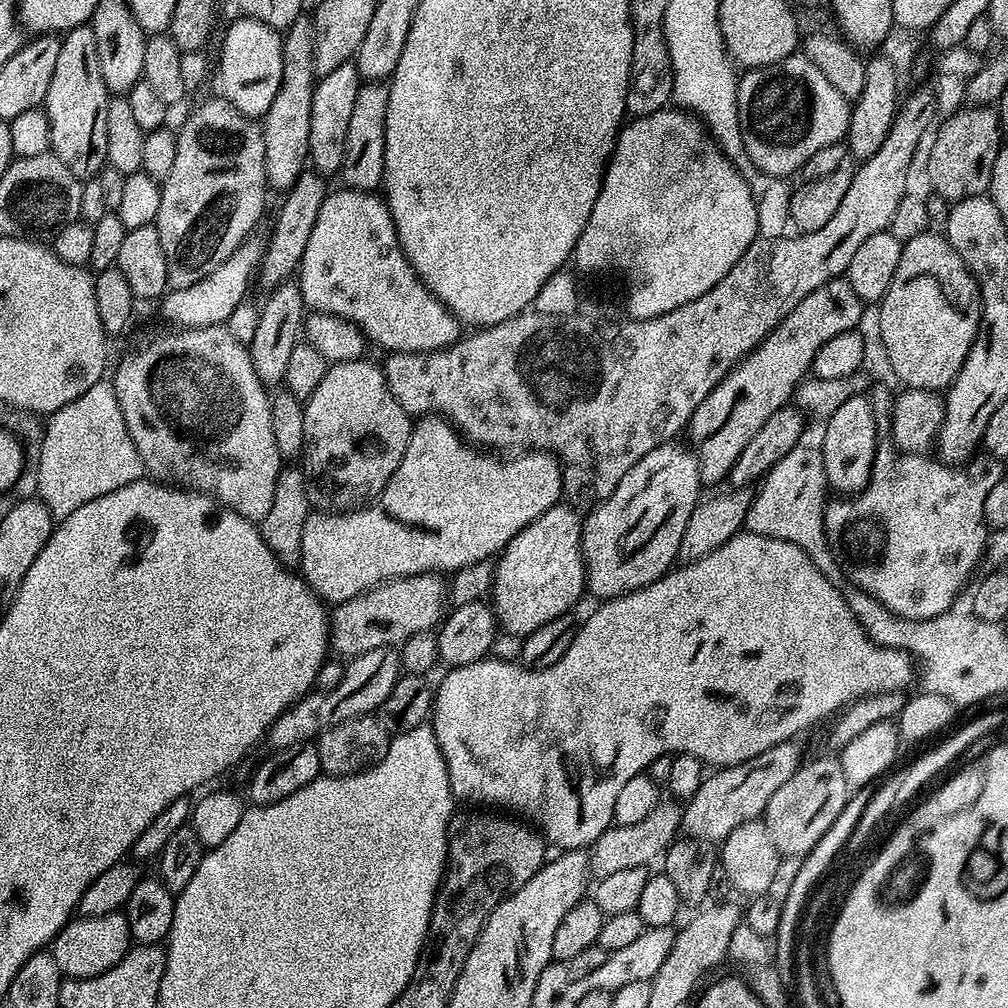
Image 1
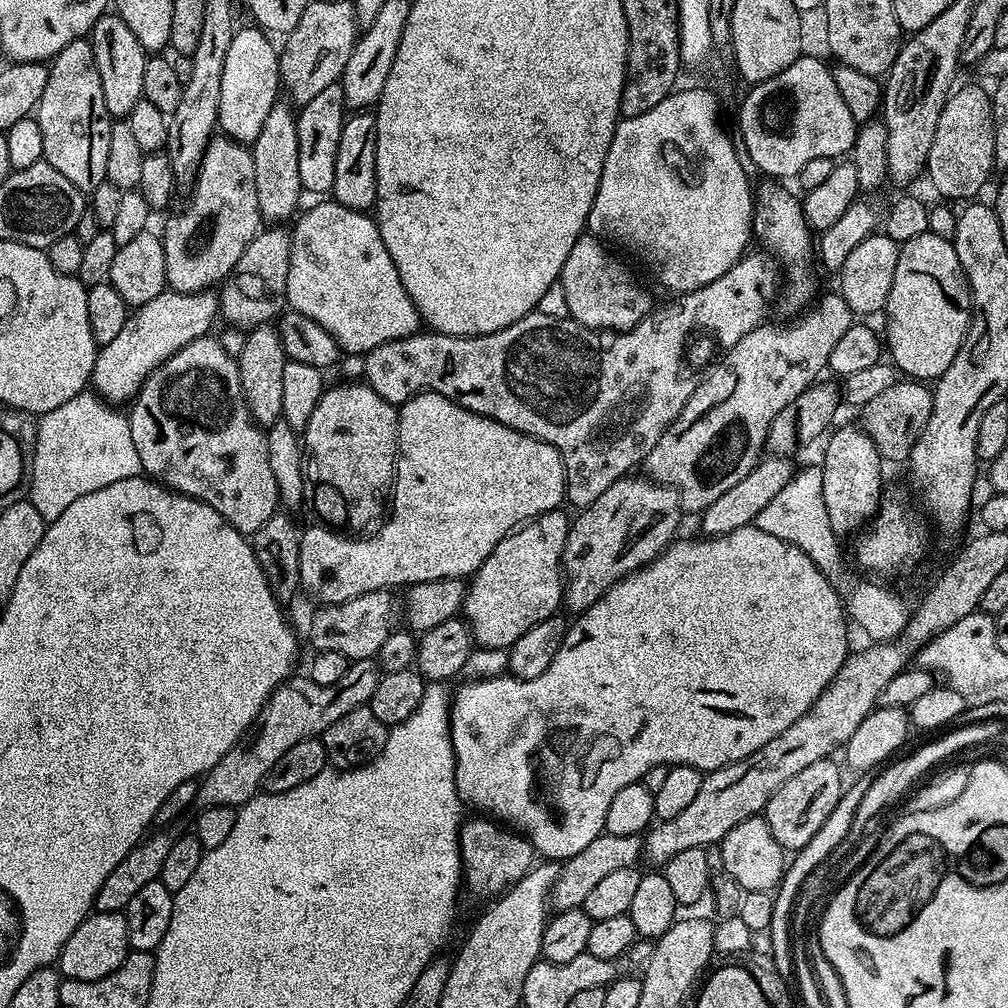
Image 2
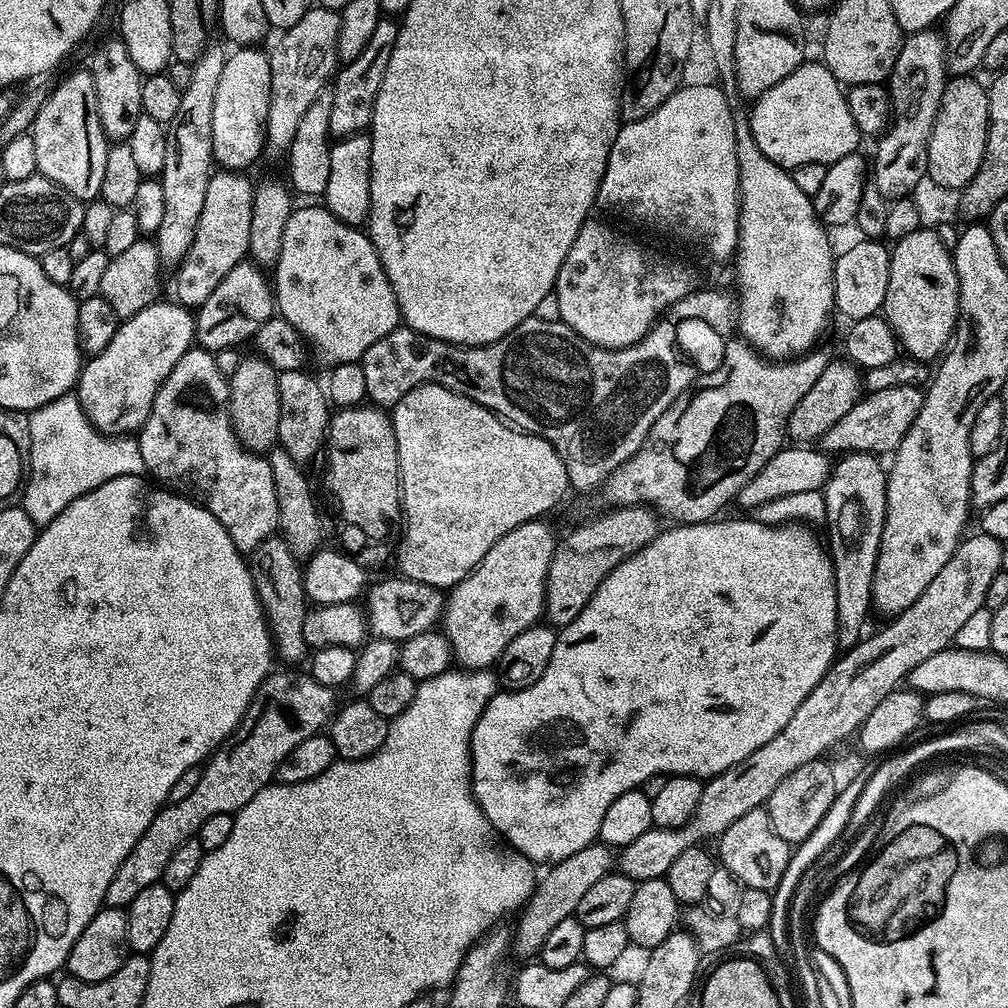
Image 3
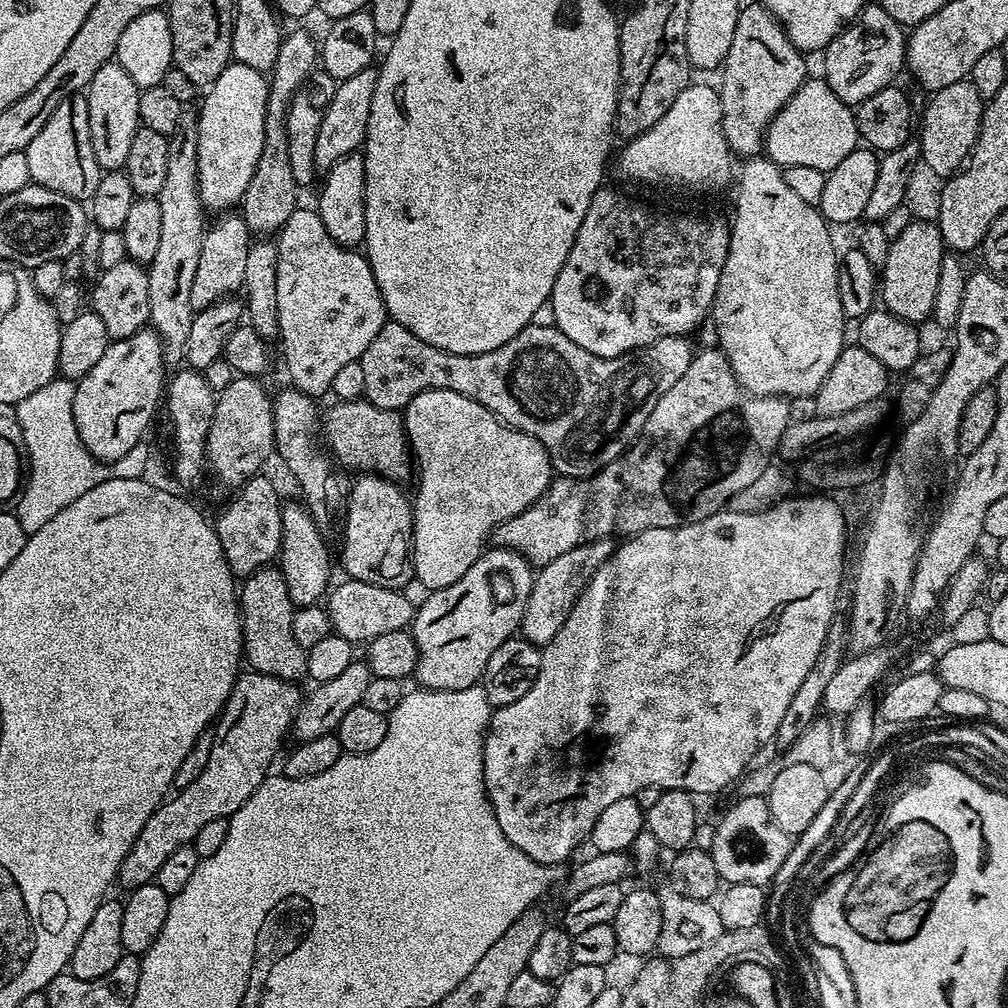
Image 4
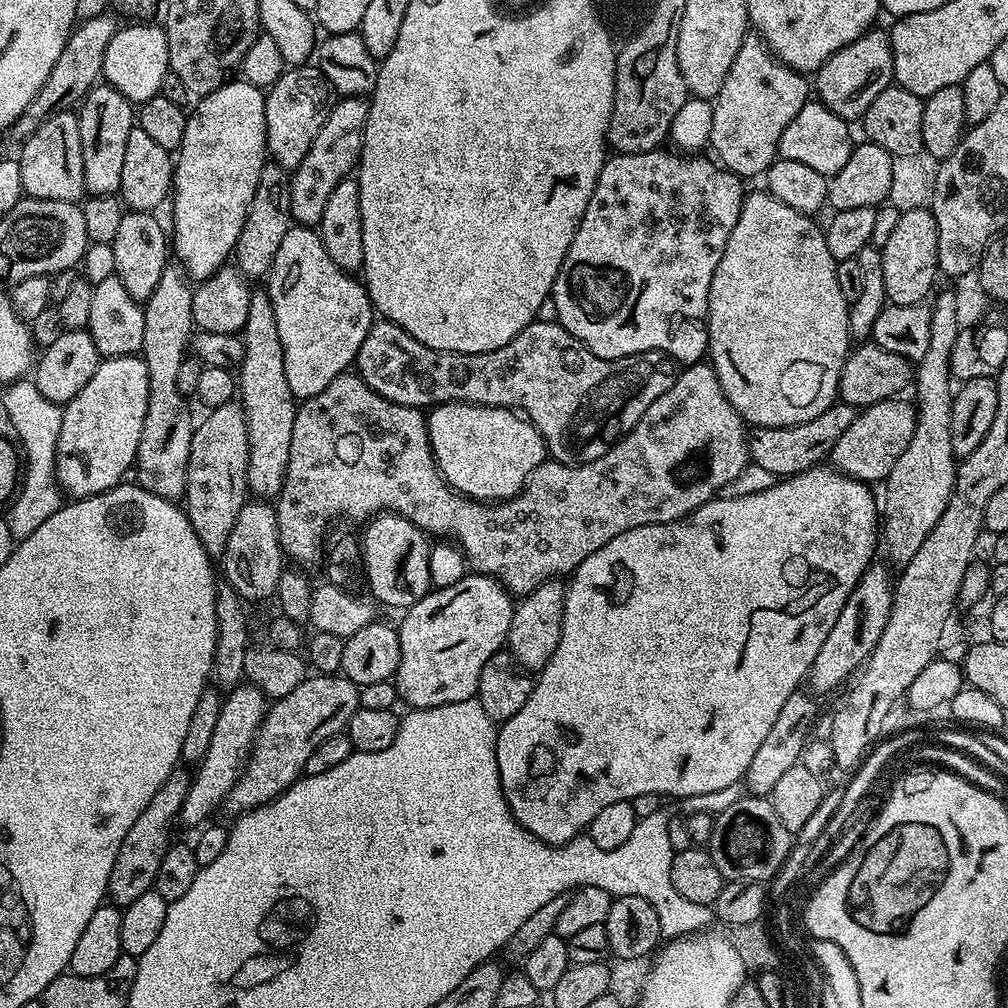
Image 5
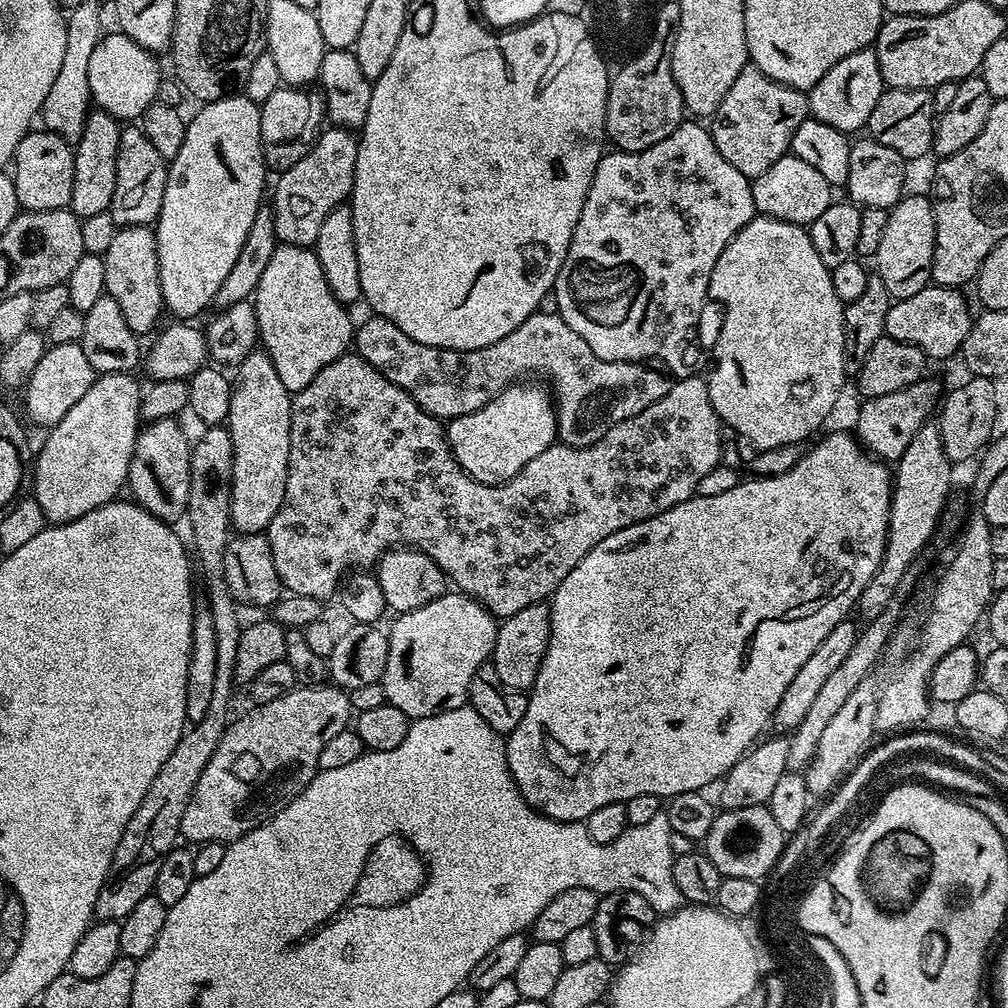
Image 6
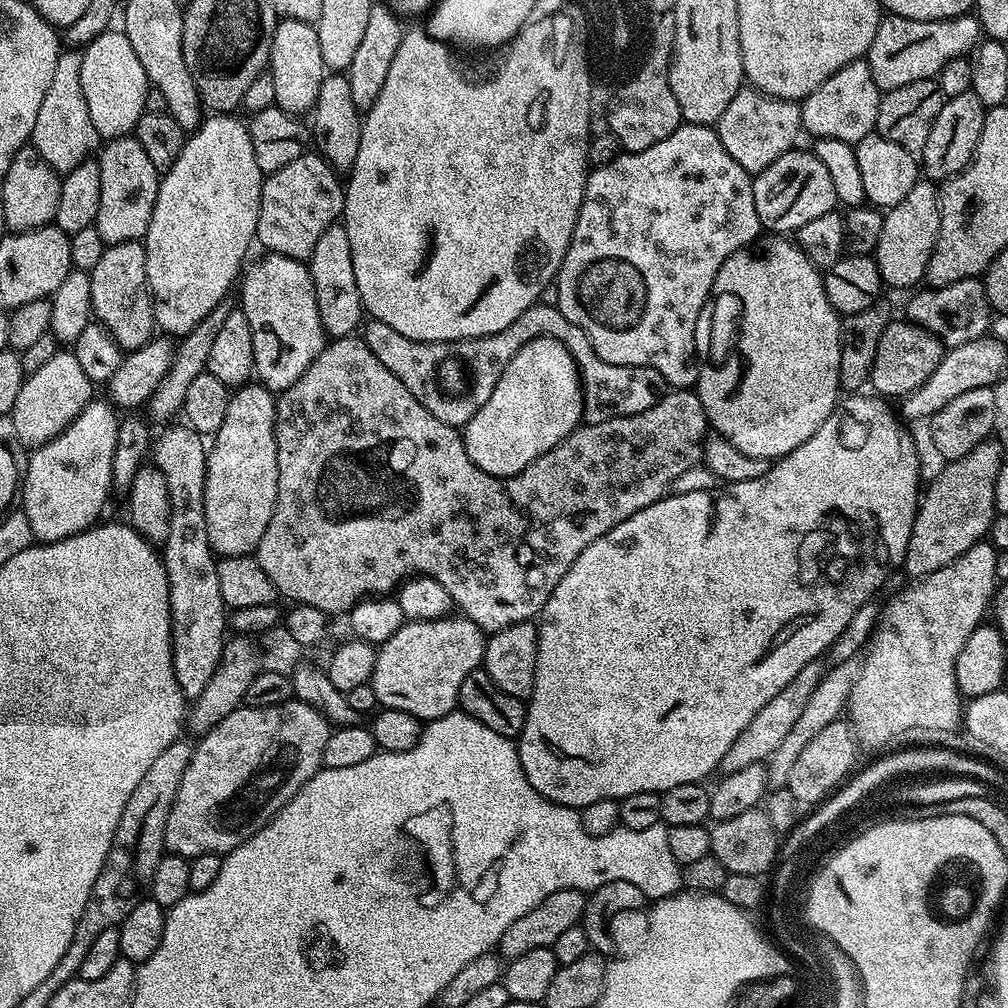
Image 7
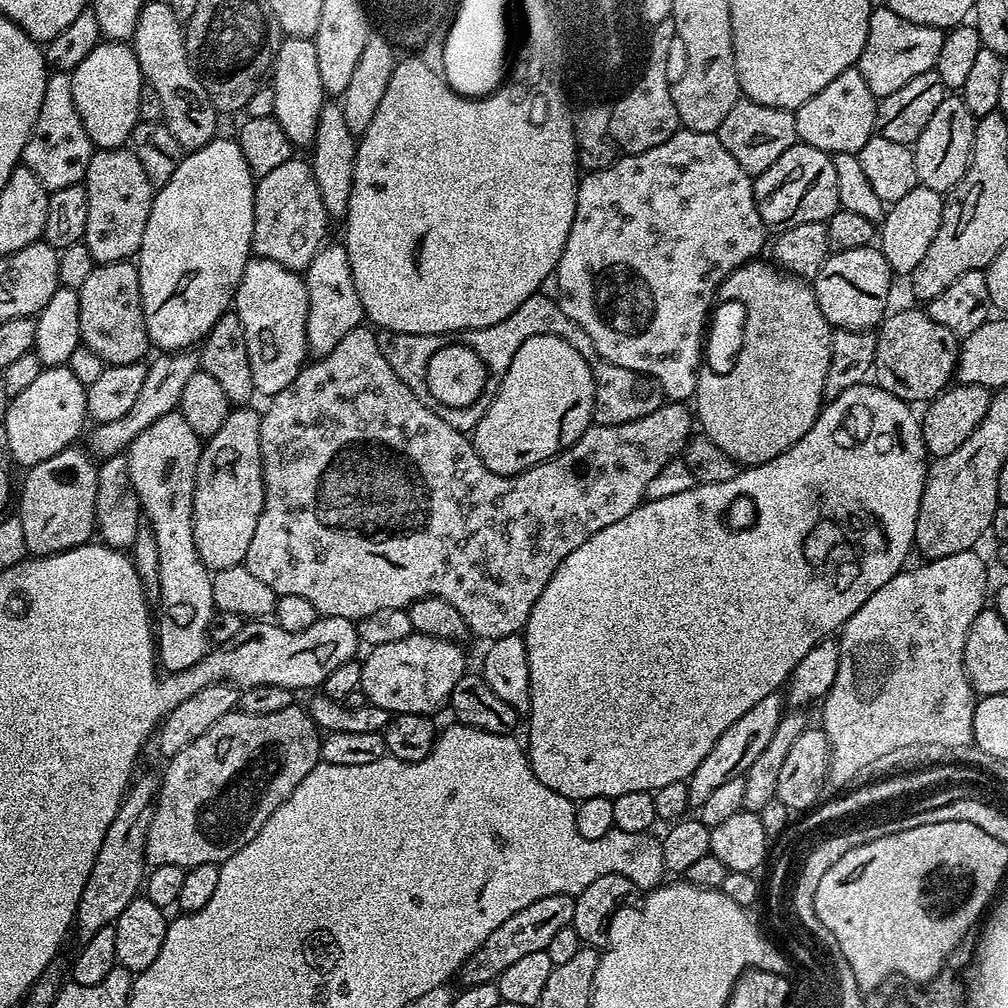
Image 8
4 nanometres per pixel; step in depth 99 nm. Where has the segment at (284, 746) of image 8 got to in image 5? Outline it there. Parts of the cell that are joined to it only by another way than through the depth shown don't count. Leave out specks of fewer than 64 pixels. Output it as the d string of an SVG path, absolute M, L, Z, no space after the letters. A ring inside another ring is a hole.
M343 674L309 675L302 686L290 690L290 694L281 700L271 701L268 713L256 731L256 740L252 743L246 767L230 790L226 808L235 814L243 814L281 796L294 781L300 779L306 758L310 758L314 746L330 738L330 734L345 731L348 720L359 707L359 687Z

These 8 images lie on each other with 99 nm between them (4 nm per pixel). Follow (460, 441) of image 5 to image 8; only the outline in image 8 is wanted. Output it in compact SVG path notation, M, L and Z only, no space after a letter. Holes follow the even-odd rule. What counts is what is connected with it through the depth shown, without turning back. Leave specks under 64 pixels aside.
M542 334L531 336L518 346L510 366L504 376L499 377L496 397L480 413L480 421L476 423L470 439L482 462L490 470L503 476L516 476L527 468L541 464L551 456L564 452L572 444L582 438L582 434L593 423L596 406L596 383L592 377L590 366L570 342L557 336Z

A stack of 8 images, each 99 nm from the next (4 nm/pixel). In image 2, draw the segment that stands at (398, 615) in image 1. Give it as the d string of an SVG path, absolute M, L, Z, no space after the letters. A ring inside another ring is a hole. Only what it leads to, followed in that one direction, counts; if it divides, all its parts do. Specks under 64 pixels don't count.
M388 590L367 592L358 598L350 598L341 604L321 607L320 613L312 620L312 644L321 652L336 651L351 662L371 660L379 653L386 638L394 631L392 624L398 620L398 608L392 601L393 593Z

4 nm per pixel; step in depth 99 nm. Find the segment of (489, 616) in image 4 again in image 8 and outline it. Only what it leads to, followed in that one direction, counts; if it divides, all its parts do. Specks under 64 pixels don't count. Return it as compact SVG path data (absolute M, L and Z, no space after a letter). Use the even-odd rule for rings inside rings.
M413 632L411 636L401 638L398 642L386 642L386 646L378 646L371 649L367 654L368 657L363 657L360 669L362 670L362 678L360 679L359 691L363 692L365 701L374 706L382 706L382 710L386 710L390 714L407 714L409 716L423 716L425 714L433 714L440 707L447 705L452 699L452 691L454 686L458 686L458 678L466 675L466 668L464 668L464 652L459 643L454 640L444 640L440 636L423 636L420 632Z

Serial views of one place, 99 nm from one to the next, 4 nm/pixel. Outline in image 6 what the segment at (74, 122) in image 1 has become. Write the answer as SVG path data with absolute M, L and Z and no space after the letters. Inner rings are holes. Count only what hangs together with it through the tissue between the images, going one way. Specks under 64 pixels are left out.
M30 130L14 150L16 161L11 168L14 194L25 212L68 208L74 183L73 145L53 131Z

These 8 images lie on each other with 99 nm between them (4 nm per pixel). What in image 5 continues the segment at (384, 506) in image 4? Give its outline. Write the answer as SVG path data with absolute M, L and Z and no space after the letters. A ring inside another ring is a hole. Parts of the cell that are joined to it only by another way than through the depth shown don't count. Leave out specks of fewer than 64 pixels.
M382 512L371 517L363 528L364 575L367 591L372 591L371 599L376 602L381 600L388 608L407 610L414 607L432 588L428 565L429 537L414 526L414 522L394 512Z

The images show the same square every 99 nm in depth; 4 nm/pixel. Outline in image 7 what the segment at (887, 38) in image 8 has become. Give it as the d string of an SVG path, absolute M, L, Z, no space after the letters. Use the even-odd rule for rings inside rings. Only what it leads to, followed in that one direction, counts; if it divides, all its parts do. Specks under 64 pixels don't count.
M888 14L881 19L866 59L876 85L889 92L910 82L939 77L946 62L967 57L981 39L980 24L972 14L951 16L948 20L915 20Z

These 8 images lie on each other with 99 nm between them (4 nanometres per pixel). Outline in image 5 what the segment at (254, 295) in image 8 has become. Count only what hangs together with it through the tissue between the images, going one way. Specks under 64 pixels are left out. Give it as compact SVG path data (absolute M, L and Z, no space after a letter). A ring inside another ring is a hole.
M293 226L286 230L282 243L278 245L278 254L274 257L274 266L268 271L266 283L268 283L266 285L268 297L274 306L274 322L278 326L278 338L282 338L282 354L286 362L286 382L290 382L290 390L297 401L309 400L314 394L322 394L322 390L326 390L326 386L330 386L330 382L334 382L334 378L347 373L355 365L358 350L362 346L362 342L366 342L366 334L372 329L374 323L372 300L368 296L367 288L355 275L343 272L341 268L334 266L334 258L330 258L330 254L326 254L326 246L322 246L319 231L312 226Z

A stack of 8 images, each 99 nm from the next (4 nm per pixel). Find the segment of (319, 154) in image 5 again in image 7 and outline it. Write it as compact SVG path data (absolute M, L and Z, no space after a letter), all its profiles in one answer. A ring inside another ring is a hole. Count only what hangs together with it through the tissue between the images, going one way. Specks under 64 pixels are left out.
M305 150L298 158L294 158L294 162L286 162L282 170L269 172L264 176L258 210L258 226L256 227L256 240L264 247L264 250L305 262L312 259L314 246L318 246L318 238L322 238L325 230L341 219L344 211L345 185L341 177L323 156L315 151L312 152Z

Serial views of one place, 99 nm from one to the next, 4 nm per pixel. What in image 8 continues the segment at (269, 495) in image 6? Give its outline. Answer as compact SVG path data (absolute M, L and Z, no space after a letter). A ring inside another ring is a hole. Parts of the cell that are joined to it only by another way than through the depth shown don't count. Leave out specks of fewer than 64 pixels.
M236 406L222 422L218 434L207 437L200 449L200 461L194 486L194 546L198 546L198 558L212 572L226 570L230 566L243 564L246 550L258 527L258 514L264 509L264 471L260 465L260 418L252 406Z

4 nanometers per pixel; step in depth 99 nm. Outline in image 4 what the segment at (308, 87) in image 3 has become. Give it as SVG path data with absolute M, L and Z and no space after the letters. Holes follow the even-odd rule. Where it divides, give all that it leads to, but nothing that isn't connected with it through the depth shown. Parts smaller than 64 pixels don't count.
M292 32L283 37L278 60L270 71L268 80L268 101L266 102L266 126L262 138L262 154L258 166L254 166L254 178L246 186L242 201L242 215L249 233L264 238L269 234L279 233L286 218L294 214L298 207L296 192L298 185L294 182L294 169L290 167L290 146L286 138L286 118L288 107L296 91L308 81L318 64L318 44L308 32Z

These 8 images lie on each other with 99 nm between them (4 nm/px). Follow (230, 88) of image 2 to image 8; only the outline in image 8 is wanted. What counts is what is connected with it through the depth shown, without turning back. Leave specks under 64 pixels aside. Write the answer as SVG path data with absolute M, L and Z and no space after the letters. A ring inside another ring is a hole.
M213 138L206 146L193 148L185 155L184 159L180 161L178 170L174 170L173 176L170 177L170 182L159 185L158 191L152 197L150 218L146 218L146 234L142 234L142 246L138 253L140 297L142 298L142 310L146 318L149 341L155 347L157 344L161 353L188 350L203 341L214 326L214 322L218 322L218 318L222 318L222 314L233 307L236 299L236 287L242 278L242 270L246 270L249 259L253 255L252 235L254 234L254 194L256 193L254 177L239 143L235 139L220 139Z

